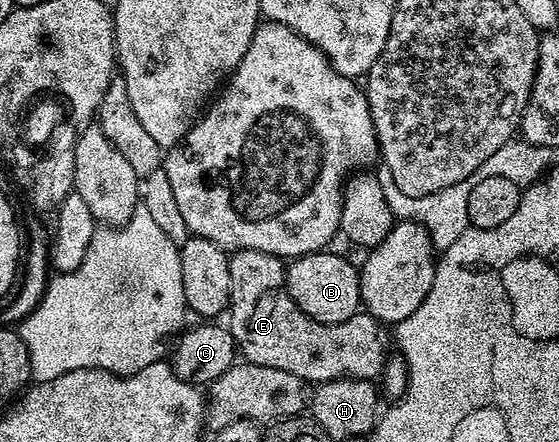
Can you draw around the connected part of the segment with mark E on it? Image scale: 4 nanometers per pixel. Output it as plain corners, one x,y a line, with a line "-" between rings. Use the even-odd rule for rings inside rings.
242,250
229,255
228,265
232,279
232,299
226,309
226,327
235,340
239,355
245,361
289,371
312,386
345,378
375,381
383,373
384,366
390,359
388,340
384,337
386,328
368,311
355,312
341,324
323,324
307,316
296,305
294,298
290,298
287,288
284,287
286,264
281,257
262,250

